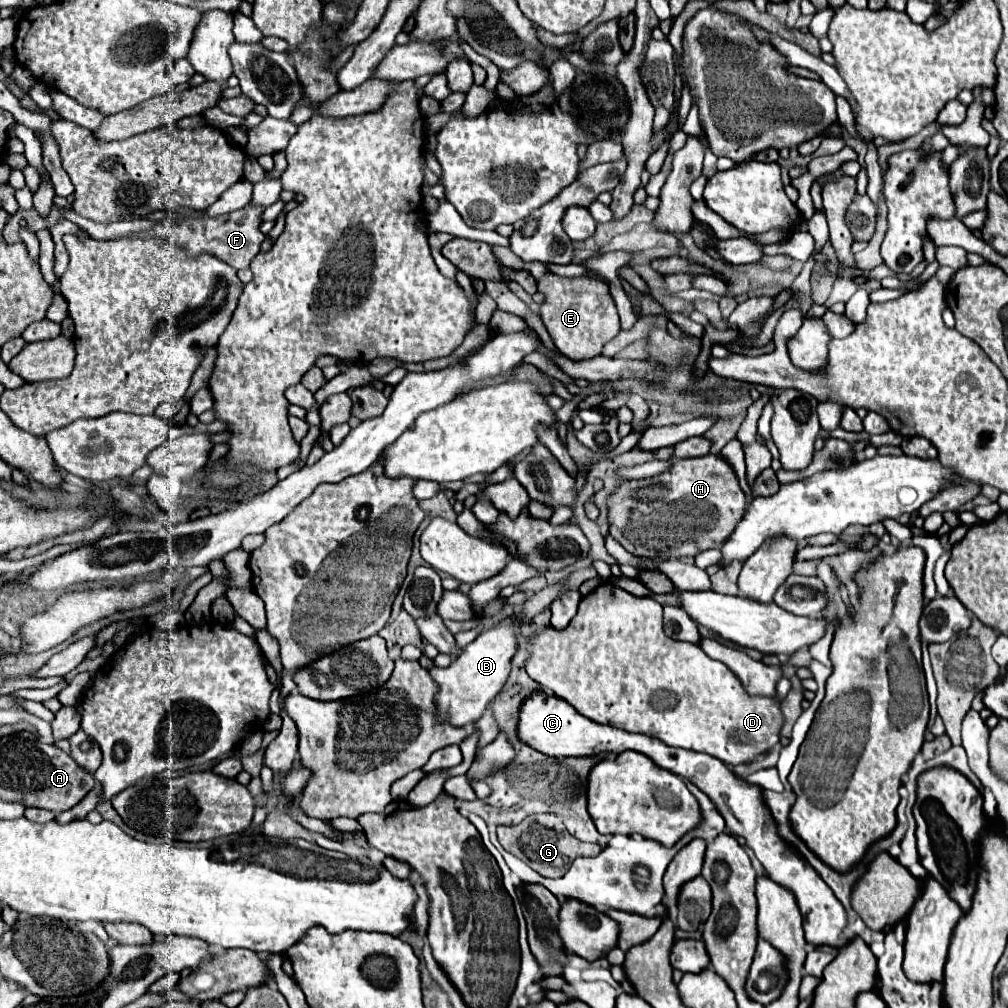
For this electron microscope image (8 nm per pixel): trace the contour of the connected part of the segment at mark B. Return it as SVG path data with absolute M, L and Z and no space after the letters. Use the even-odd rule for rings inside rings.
M500 623L498 627L480 633L464 651L444 669L430 669L430 677L438 685L434 695L436 719L452 727L466 727L476 723L486 711L488 703L498 695L510 673L510 659L516 653L516 627Z

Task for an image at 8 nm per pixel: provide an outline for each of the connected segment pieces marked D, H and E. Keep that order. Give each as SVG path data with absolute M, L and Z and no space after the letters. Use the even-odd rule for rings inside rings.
M602 583L592 593L582 597L578 613L572 617L572 621L568 623L566 629L554 629L552 625L548 625L548 627L542 629L542 633L536 633L536 635L528 637L528 641L532 645L532 649L528 653L528 659L526 659L528 675L536 683L540 683L544 689L552 691L554 695L558 695L564 701L568 701L570 705L574 705L580 715L584 715L584 717L588 717L596 723L618 727L618 729L624 729L624 731L630 731L630 733L644 733L644 735L660 739L662 743L666 743L670 747L682 747L682 749L690 749L690 751L708 753L712 757L718 757L726 765L750 763L756 757L760 757L762 753L770 751L770 747L774 743L778 743L778 733L780 733L780 727L784 723L784 717L780 713L778 703L770 697L750 697L750 695L746 695L742 683L734 677L734 673L730 673L730 669L724 663L710 659L700 647L694 647L690 643L682 643L682 641L674 641L674 639L666 637L666 633L662 629L662 605L656 603L654 599L650 599L650 597L636 597L636 595L632 595L632 593L628 593L620 587L614 587L610 583L608 585Z
M704 455L694 459L676 459L670 471L638 481L622 481L618 489L608 495L608 525L610 535L632 555L640 557L694 557L704 549L722 547L722 539L730 535L738 517L744 515L748 497L742 491L736 471L722 455Z
M544 273L536 279L538 293L544 295L540 305L540 317L556 345L556 349L568 359L582 361L592 359L602 353L602 347L618 335L620 319L610 295L608 285L592 275L580 277L560 277L554 273Z

